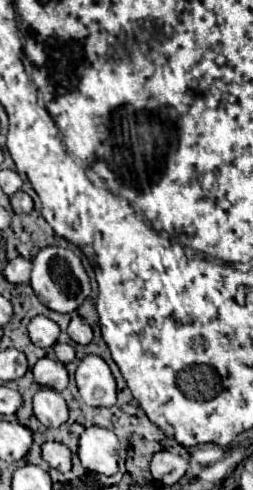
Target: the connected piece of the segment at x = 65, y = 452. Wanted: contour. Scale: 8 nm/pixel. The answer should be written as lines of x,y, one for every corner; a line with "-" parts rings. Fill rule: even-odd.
45,442
41,446
43,450
43,460
51,466
57,468
59,472
69,472
71,470
71,450
61,444
61,442

